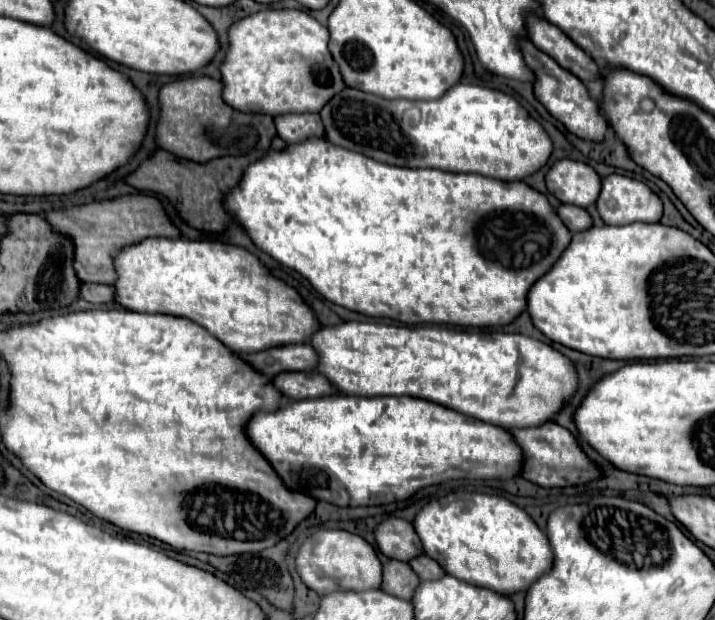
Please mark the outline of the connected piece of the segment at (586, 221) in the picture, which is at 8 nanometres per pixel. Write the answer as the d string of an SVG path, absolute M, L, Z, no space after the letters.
M561 205L561 207L557 209L557 213L559 213L559 217L563 219L563 223L567 225L567 229L569 229L571 233L587 231L587 229L591 229L591 225L593 225L591 215L589 215L587 209L583 209L583 207Z

